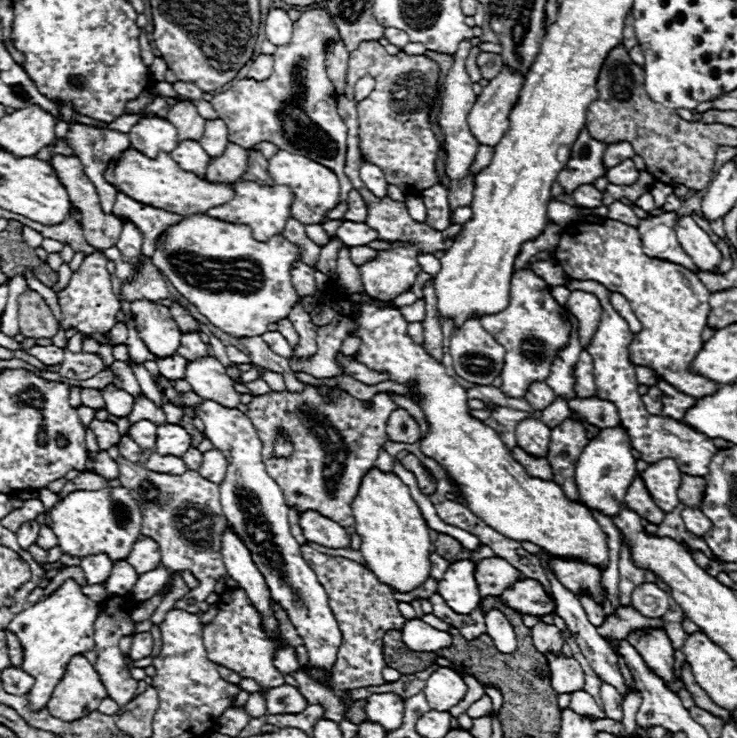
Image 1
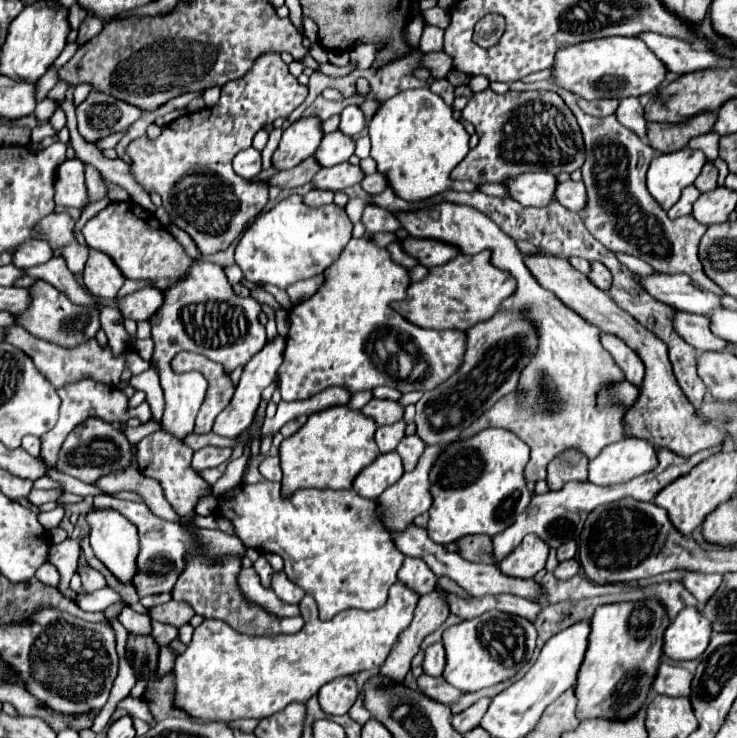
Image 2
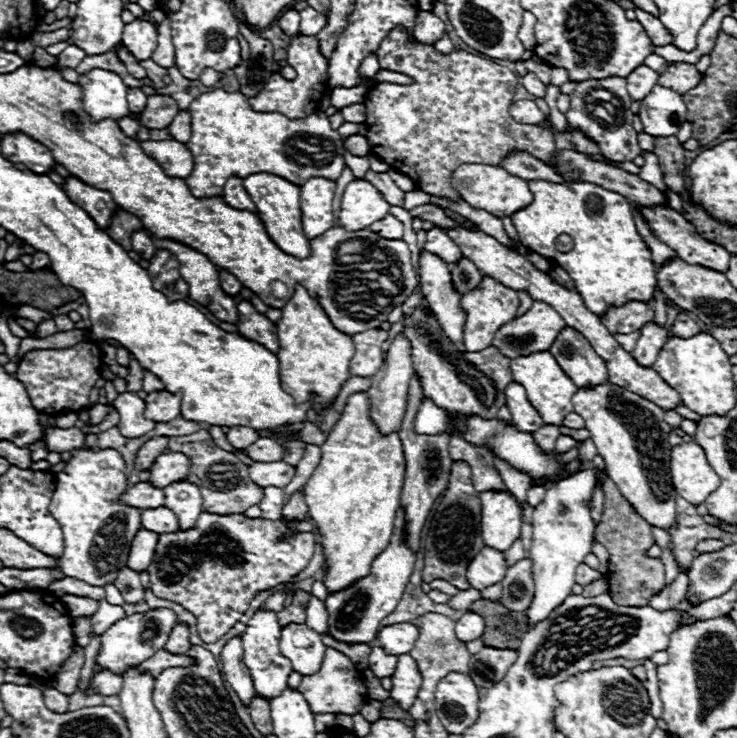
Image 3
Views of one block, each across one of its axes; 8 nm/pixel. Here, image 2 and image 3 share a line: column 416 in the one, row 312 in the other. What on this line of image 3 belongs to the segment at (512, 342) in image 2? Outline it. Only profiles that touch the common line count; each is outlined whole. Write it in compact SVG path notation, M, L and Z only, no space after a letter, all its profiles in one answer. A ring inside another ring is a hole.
M418 292L410 294L402 304L402 334L410 340L412 364L424 394L430 396L438 406L458 412L460 418L478 414L482 418L496 418L496 412L504 400L504 388L512 382L510 362L506 356L498 352L498 348L488 346L480 352L462 352L458 350L450 338L446 338L436 314L426 312L422 306L422 296Z

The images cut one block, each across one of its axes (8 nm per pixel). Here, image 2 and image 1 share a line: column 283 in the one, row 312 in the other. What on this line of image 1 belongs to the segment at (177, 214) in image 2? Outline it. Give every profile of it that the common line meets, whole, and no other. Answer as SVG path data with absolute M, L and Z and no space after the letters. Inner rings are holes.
M92 252L90 256L84 256L80 268L72 272L68 286L56 292L60 306L60 326L64 330L76 328L78 332L110 332L118 324L116 314L122 304L112 292L112 276L106 264L108 260L102 252Z

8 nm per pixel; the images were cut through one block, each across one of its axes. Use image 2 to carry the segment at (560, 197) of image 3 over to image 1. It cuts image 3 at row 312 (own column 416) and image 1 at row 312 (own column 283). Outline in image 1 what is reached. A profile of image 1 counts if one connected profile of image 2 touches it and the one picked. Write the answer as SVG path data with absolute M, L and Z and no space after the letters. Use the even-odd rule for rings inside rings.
M604 220L602 224L576 222L564 228L554 258L568 278L600 282L610 292L620 292L630 300L634 314L642 322L642 330L634 334L630 344L630 356L636 366L656 370L674 388L694 398L712 396L718 390L712 380L690 370L694 356L702 350L702 330L708 326L710 312L710 292L690 270L668 260L646 256L638 230L618 220Z

